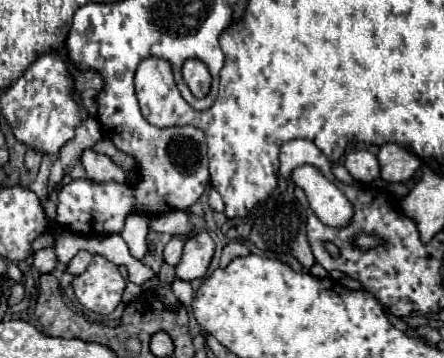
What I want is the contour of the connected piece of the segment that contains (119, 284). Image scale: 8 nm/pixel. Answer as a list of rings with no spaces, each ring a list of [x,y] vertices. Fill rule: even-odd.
[[[94,255],[90,267],[82,275],[74,277],[72,289],[86,309],[110,315],[122,303],[126,281],[114,263],[102,255]]]

